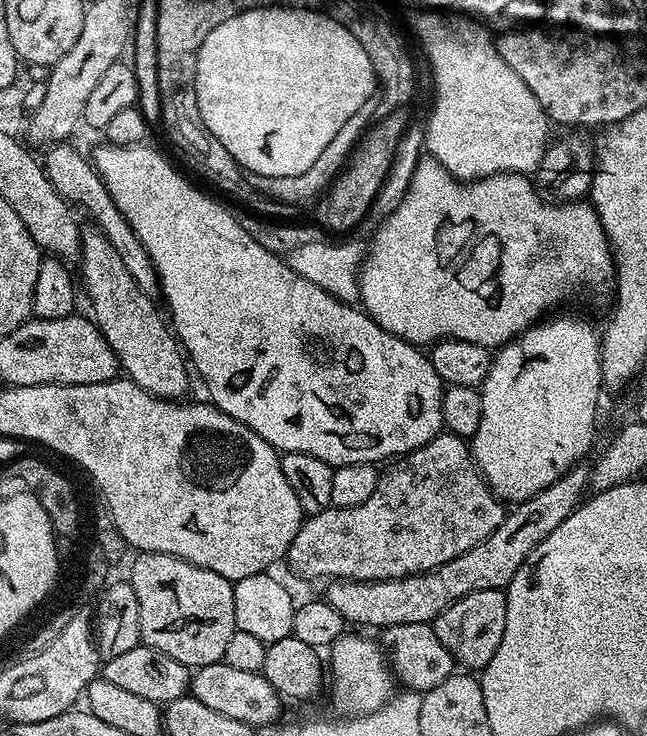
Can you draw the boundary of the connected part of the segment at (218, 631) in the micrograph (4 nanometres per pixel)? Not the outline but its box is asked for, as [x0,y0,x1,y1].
[130,552,238,664]

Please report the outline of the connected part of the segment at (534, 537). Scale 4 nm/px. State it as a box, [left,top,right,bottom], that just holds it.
[326,468,589,628]

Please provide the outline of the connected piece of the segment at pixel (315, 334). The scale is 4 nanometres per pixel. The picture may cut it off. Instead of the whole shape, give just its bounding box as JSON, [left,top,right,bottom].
[90,142,445,466]

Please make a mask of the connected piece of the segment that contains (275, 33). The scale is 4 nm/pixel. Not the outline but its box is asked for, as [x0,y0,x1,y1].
[196,6,378,178]

